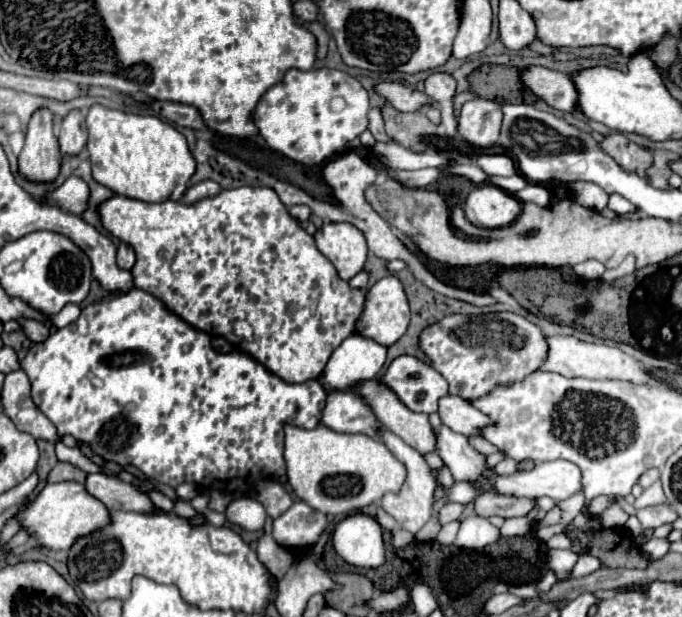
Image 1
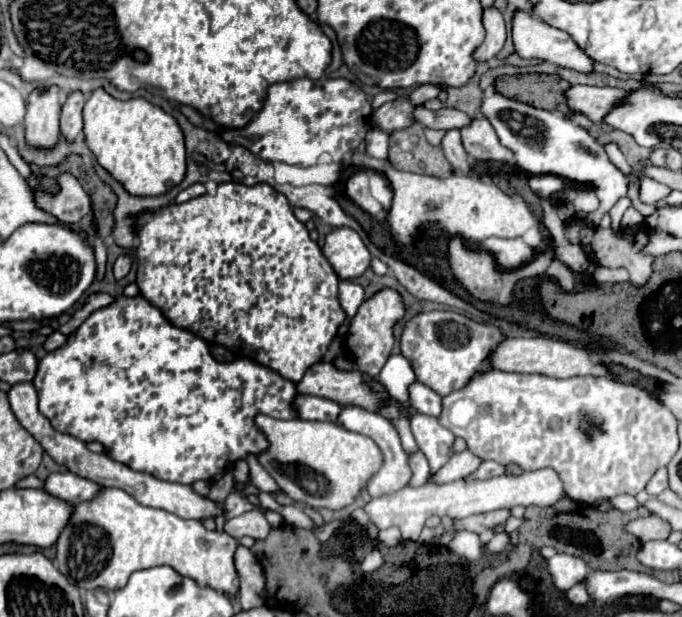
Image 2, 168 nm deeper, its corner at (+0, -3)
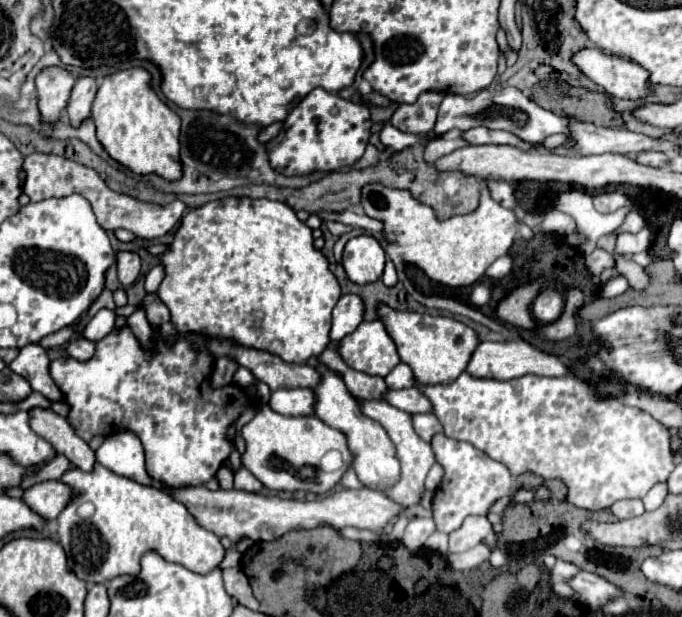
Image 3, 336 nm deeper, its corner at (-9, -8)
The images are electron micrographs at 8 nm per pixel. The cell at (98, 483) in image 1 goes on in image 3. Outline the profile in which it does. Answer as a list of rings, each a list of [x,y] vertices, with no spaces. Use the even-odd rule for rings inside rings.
[[[44,481],[32,485],[24,493],[24,501],[30,505],[32,511],[52,521],[64,511],[64,505],[72,501],[72,489],[68,489],[68,485],[64,485],[62,481]]]

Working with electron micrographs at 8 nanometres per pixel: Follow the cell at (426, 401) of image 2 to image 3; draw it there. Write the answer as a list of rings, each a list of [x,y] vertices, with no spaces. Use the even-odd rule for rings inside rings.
[[[408,387],[408,389],[400,389],[400,391],[388,389],[386,401],[410,415],[432,413],[432,405],[428,405],[428,397],[424,397],[424,393],[420,393],[420,389],[416,389],[416,387]]]

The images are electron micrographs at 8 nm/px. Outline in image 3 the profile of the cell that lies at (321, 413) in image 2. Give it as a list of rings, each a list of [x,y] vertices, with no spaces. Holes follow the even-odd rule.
[[[278,389],[278,391],[272,391],[268,405],[280,415],[316,417],[316,413],[312,413],[312,389]]]

